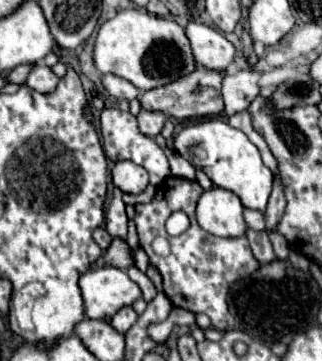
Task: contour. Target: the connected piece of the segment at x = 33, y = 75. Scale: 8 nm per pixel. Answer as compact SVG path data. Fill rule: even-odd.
M43 62L33 64L33 68L27 76L27 86L37 92L53 92L57 82L59 82L59 78L55 76L55 72L49 66L45 66Z

